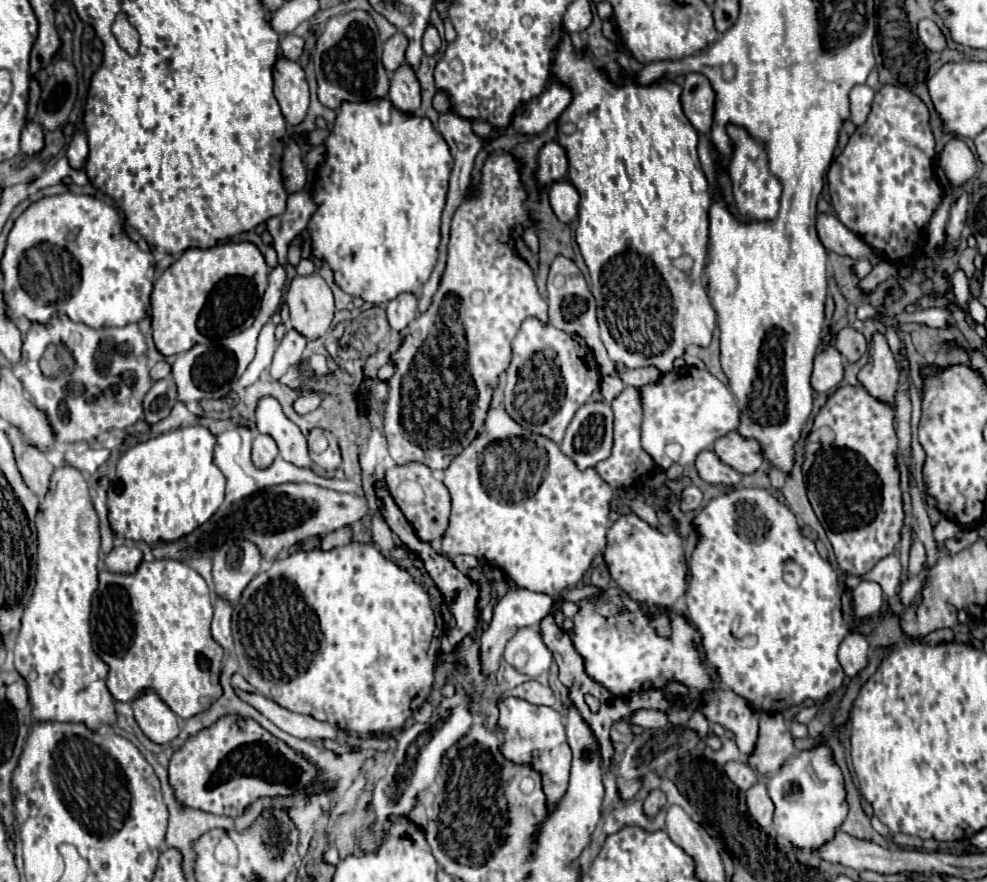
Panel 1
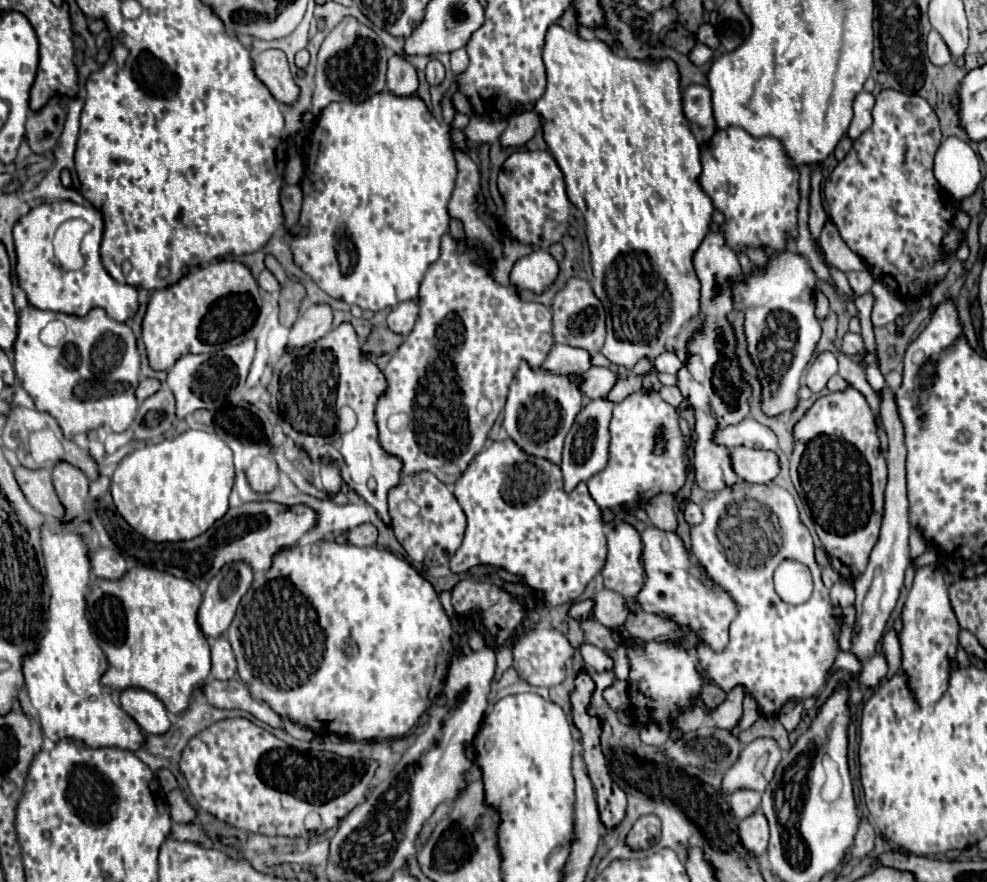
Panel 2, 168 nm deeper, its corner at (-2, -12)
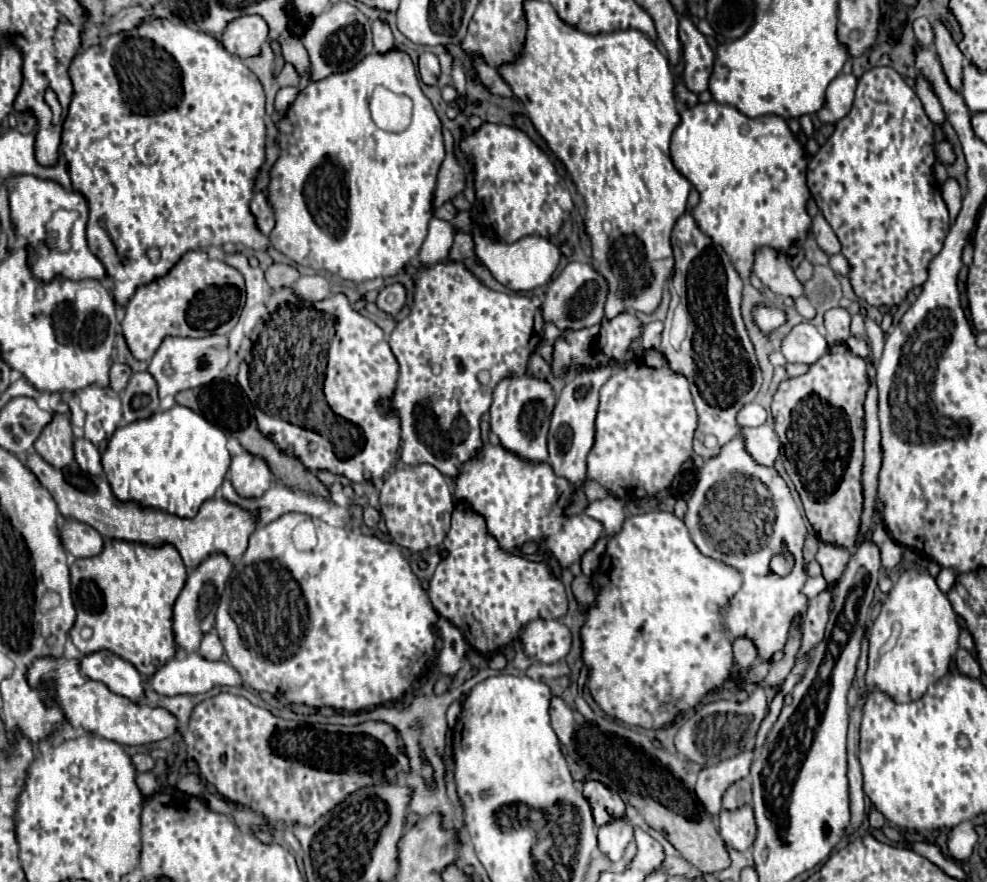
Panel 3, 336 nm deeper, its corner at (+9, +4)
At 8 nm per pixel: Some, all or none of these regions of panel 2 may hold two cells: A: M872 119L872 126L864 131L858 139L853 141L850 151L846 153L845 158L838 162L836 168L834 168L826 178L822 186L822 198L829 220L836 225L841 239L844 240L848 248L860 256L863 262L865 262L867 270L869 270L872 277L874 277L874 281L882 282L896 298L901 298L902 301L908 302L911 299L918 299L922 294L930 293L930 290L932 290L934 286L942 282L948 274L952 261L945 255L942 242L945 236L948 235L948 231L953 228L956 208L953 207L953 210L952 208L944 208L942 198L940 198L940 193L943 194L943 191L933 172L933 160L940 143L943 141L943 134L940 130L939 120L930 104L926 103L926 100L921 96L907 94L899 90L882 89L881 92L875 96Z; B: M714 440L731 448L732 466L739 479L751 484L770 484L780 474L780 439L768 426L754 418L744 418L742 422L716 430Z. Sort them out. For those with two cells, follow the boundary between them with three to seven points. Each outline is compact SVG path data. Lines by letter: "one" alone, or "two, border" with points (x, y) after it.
A: one
B: two, border (731, 449), (739, 445), (745, 445), (747, 447), (772, 449), (779, 452)

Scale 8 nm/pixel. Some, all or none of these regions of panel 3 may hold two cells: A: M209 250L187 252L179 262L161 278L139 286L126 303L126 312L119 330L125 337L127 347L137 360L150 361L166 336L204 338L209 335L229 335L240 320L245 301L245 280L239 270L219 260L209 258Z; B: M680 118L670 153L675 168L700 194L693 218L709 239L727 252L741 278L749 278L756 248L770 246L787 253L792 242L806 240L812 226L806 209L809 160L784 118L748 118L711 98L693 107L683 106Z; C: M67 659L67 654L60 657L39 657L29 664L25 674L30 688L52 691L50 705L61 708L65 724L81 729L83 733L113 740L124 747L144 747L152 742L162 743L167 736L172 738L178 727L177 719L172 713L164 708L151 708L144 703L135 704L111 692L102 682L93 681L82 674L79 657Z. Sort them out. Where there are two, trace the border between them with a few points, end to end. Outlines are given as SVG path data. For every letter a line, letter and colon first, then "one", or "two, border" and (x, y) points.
A: one
B: one
C: one

